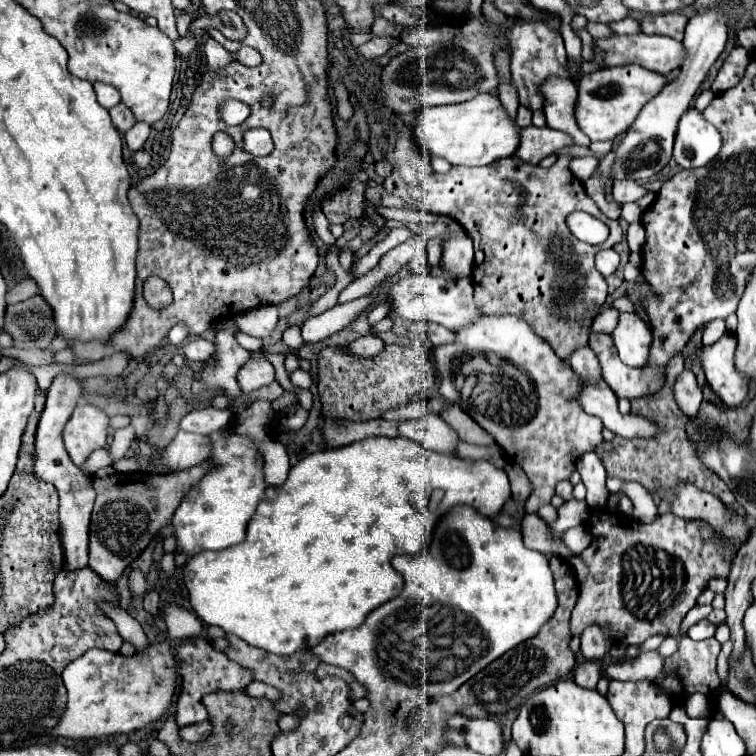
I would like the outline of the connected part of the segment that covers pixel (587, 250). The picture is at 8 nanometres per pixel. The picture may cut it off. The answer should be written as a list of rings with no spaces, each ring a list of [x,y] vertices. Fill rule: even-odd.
[[[562,154],[552,168],[534,166],[512,156],[478,168],[452,166],[448,174],[434,172],[426,182],[416,186],[414,206],[400,198],[400,184],[410,186],[394,168],[382,184],[369,180],[365,196],[384,207],[424,210],[449,216],[462,224],[474,240],[476,250],[472,282],[478,308],[486,316],[514,314],[522,318],[564,360],[564,322],[570,320],[570,312],[592,312],[596,306],[582,304],[604,304],[606,300],[606,280],[594,268],[594,256],[602,248],[612,248],[616,238],[622,238],[618,220],[606,218],[588,198],[582,182],[570,172],[572,158],[570,154]],[[388,178],[390,190],[386,188]],[[576,210],[592,214],[610,228],[604,244],[592,246],[572,236],[566,226],[566,216]]]

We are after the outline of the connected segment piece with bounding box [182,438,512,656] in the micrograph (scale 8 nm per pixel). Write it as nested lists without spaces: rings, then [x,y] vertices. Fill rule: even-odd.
[[[366,438],[360,442],[352,442],[344,448],[334,448],[334,450],[322,450],[316,454],[310,454],[306,458],[302,458],[296,466],[290,468],[290,474],[286,478],[284,484],[280,486],[270,486],[268,492],[264,492],[264,500],[260,500],[256,514],[250,518],[248,528],[246,528],[246,538],[244,542],[240,542],[238,546],[226,548],[222,552],[200,552],[196,556],[192,556],[182,574],[184,574],[184,584],[188,588],[188,600],[194,608],[194,612],[198,614],[198,618],[210,626],[220,626],[226,634],[234,634],[238,638],[242,638],[244,642],[262,648],[266,652],[278,654],[278,656],[292,656],[298,650],[310,650],[316,644],[320,644],[320,640],[324,640],[330,634],[348,630],[348,628],[358,628],[364,618],[378,608],[380,604],[392,600],[394,596],[400,594],[402,590],[402,578],[398,576],[398,572],[392,568],[390,558],[396,554],[418,554],[420,550],[428,548],[434,524],[437,524],[440,516],[450,510],[456,504],[470,504],[474,506],[478,512],[482,512],[484,516],[496,516],[500,512],[500,508],[504,506],[504,502],[510,498],[510,482],[504,470],[498,470],[494,464],[490,462],[472,462],[472,460],[464,460],[458,456],[446,456],[446,454],[436,454],[430,450],[424,450],[420,444],[408,440],[408,438]]]

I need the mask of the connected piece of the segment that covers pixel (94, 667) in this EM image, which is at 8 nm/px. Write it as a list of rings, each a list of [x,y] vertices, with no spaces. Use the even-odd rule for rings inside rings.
[[[168,642],[152,644],[144,654],[134,654],[132,658],[98,648],[88,650],[64,668],[62,678],[68,690],[68,704],[60,722],[46,734],[70,740],[128,734],[158,722],[172,702],[176,684],[174,656]]]

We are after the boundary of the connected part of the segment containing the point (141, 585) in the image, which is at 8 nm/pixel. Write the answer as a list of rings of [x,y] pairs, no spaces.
[[[130,572],[130,590],[136,596],[144,596],[148,592],[148,584],[146,584],[142,572]]]

